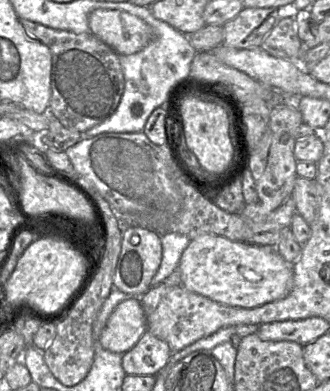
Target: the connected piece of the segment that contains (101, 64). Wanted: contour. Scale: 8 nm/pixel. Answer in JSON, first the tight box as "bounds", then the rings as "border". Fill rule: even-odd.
{"bounds":[20,19,125,133],"border":[[[20,19],[25,31],[44,45],[52,55],[51,98],[48,111],[63,127],[85,133],[102,123],[117,109],[125,81],[118,53],[90,33],[57,30]]]}

